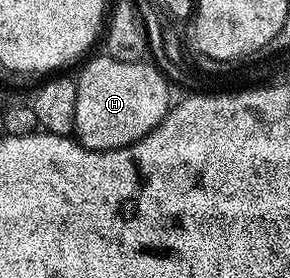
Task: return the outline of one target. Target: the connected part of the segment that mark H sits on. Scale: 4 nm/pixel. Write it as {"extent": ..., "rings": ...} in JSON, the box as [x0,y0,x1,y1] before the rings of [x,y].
{"extent":[75,54,171,152],"rings":[[[108,54],[100,55],[82,70],[81,76],[76,77],[75,136],[84,148],[106,152],[134,144],[161,125],[171,101],[171,86],[163,82],[162,72],[152,62],[119,62]]]}

